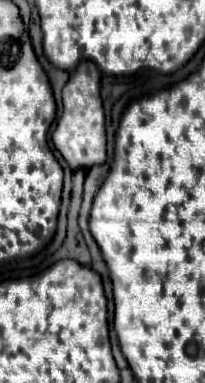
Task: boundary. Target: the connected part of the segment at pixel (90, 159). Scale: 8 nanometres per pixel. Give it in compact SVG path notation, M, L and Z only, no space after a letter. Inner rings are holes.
M82 60L76 70L70 72L70 80L62 90L64 114L52 132L52 142L56 150L64 156L72 170L92 168L106 162L106 130L104 130L104 110L100 98L100 70L92 60Z

